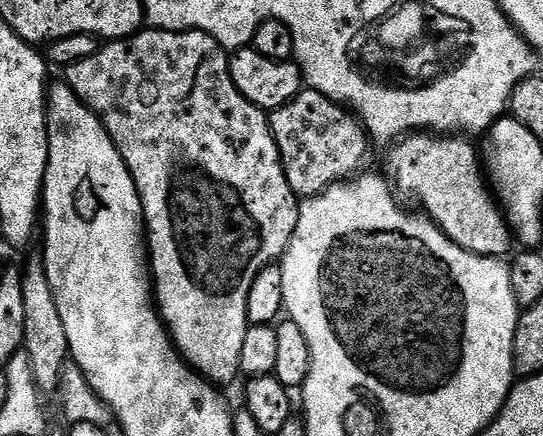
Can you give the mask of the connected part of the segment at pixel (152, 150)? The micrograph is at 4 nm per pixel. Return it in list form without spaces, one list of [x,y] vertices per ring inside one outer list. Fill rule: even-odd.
[[[156,27],[142,28],[141,32],[121,41],[110,41],[102,44],[95,55],[87,59],[79,59],[79,63],[68,66],[64,70],[64,80],[75,91],[75,95],[88,109],[101,118],[109,137],[115,143],[123,163],[129,168],[131,179],[137,188],[137,194],[145,216],[145,231],[147,234],[147,261],[151,266],[151,284],[155,290],[155,304],[169,330],[170,337],[177,347],[177,352],[187,362],[190,369],[197,370],[206,381],[224,387],[232,383],[241,373],[241,356],[243,355],[243,339],[249,330],[247,315],[247,299],[251,295],[251,287],[258,275],[267,266],[280,262],[293,242],[297,220],[299,219],[299,198],[291,191],[291,183],[287,183],[285,168],[281,162],[281,152],[273,138],[266,110],[255,107],[235,87],[229,70],[230,54],[211,35],[198,29],[159,29]],[[207,55],[217,55],[217,79],[209,81],[201,77],[201,93],[205,93],[205,101],[193,97],[199,71]]]

